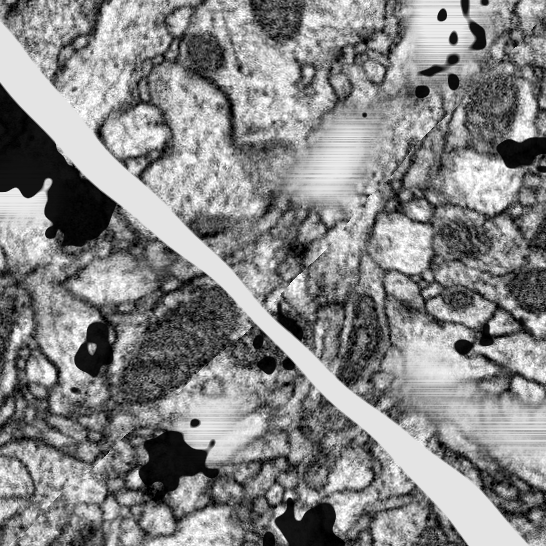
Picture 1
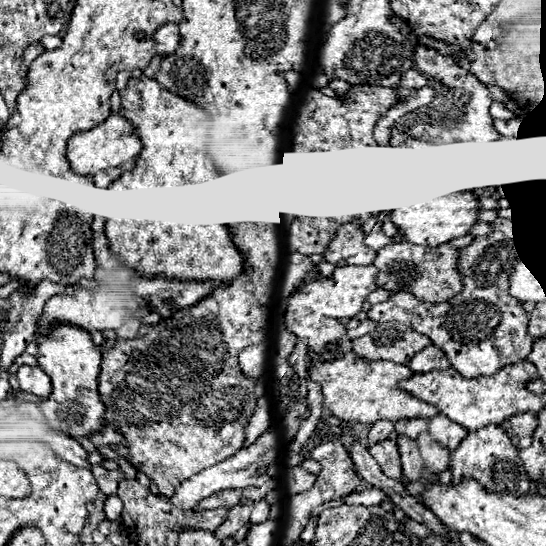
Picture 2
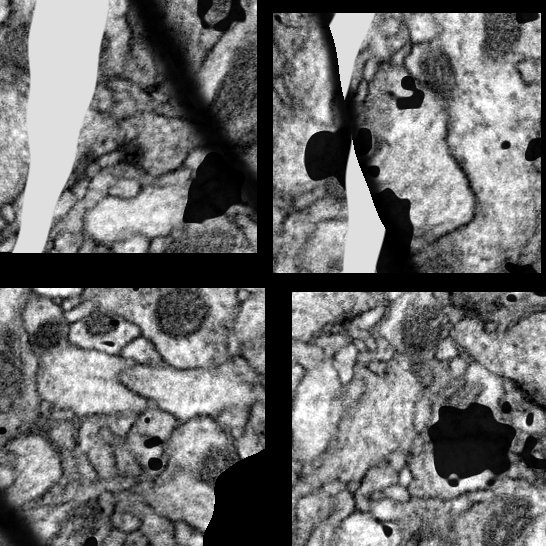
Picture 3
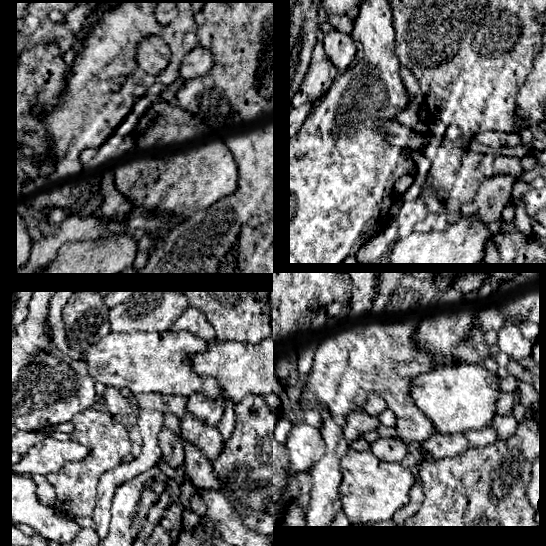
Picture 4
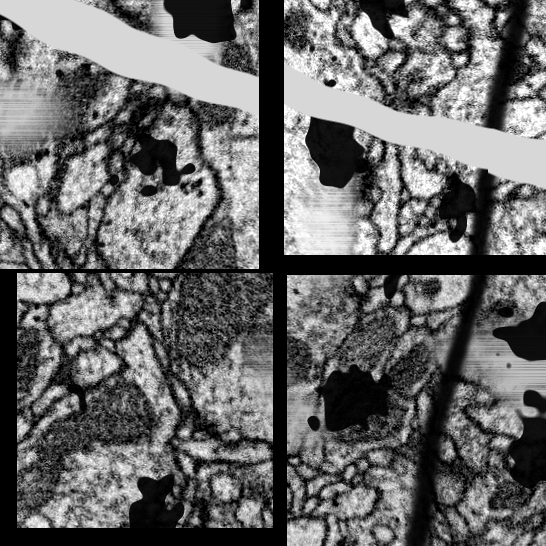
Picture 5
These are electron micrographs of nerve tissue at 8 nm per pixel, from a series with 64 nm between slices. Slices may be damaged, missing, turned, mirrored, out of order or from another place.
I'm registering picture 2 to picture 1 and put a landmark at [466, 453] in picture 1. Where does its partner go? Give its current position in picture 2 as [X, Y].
[380, 486]

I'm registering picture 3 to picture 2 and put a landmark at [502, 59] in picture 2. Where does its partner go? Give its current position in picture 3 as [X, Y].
[511, 349]

